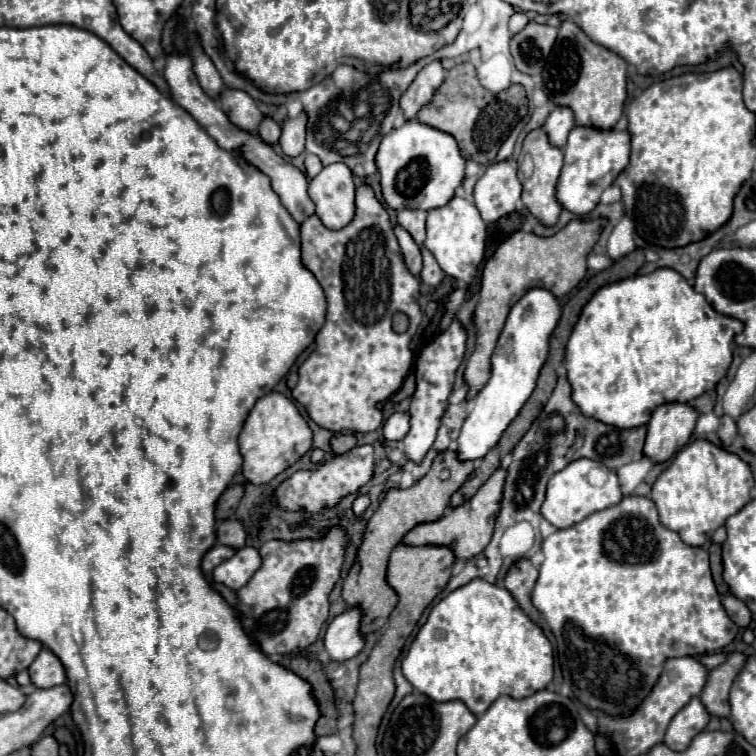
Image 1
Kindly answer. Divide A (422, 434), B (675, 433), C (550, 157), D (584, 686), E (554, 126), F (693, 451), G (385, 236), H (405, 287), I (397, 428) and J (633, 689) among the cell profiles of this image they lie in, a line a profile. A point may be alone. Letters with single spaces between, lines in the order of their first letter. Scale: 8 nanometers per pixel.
A
B
C
D J
E
F
G H
I

